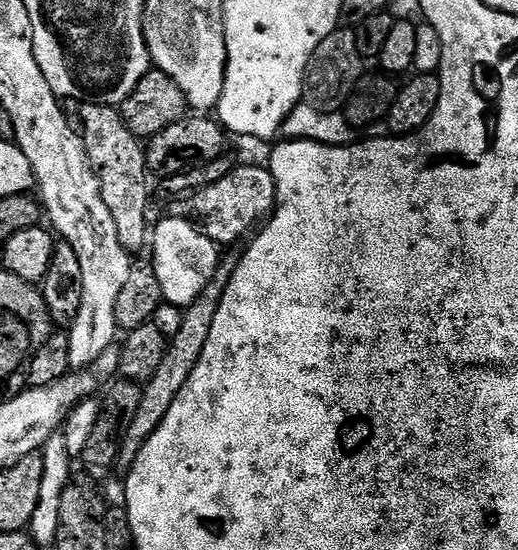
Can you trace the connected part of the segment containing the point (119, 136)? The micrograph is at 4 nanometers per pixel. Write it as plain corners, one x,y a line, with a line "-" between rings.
66,99
62,101
62,109
72,131
82,137
84,151
100,183
100,199
104,199
104,207
108,207
108,212
112,214
112,223
116,223
116,239
120,239
120,247
124,247
131,255
138,255
145,245
147,248
152,237
152,220
146,214
150,209
150,189
146,186
148,170
143,142
136,135
132,135
132,131
128,131
121,112
115,106
104,105
97,99

